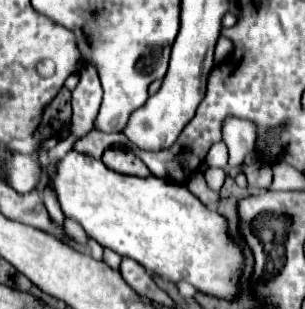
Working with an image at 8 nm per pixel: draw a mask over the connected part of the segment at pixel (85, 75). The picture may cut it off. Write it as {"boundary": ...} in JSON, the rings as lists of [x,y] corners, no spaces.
{"boundary":[[[84,65],[80,69],[80,81],[76,85],[76,89],[72,91],[72,131],[70,137],[60,141],[54,149],[50,149],[46,155],[44,163],[52,163],[52,159],[62,159],[70,149],[72,143],[86,135],[94,125],[94,119],[98,115],[100,109],[100,101],[102,101],[102,87],[100,87],[100,79],[96,75],[96,69],[92,65]]]}

